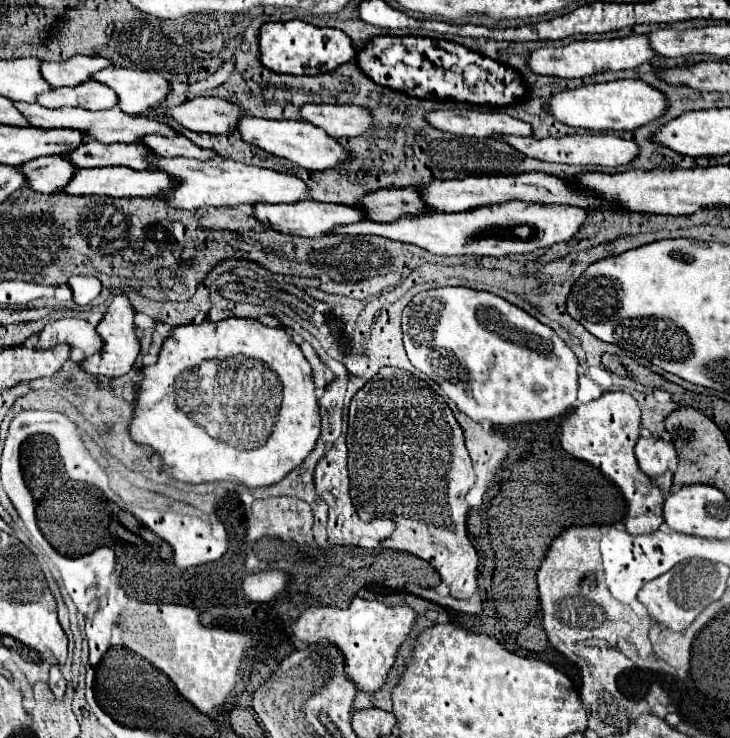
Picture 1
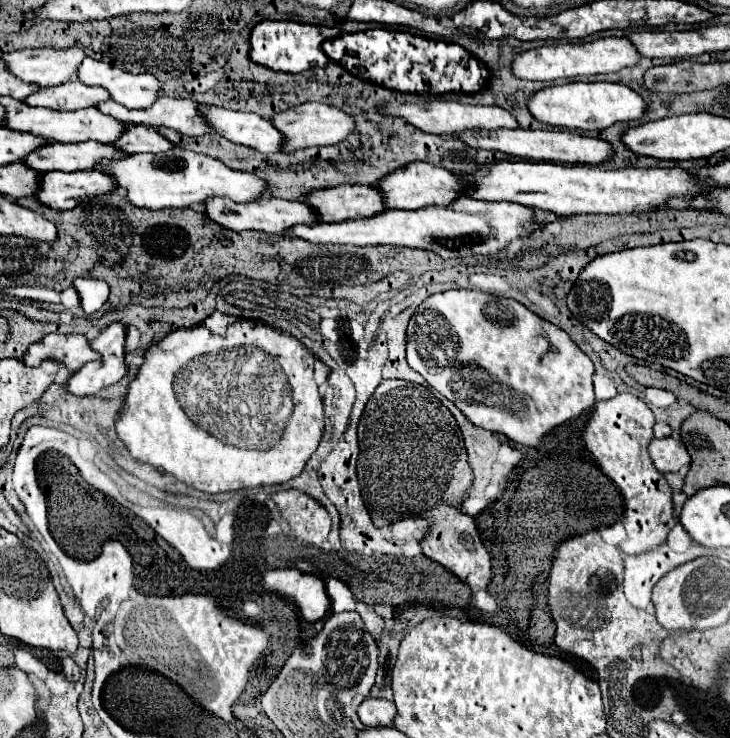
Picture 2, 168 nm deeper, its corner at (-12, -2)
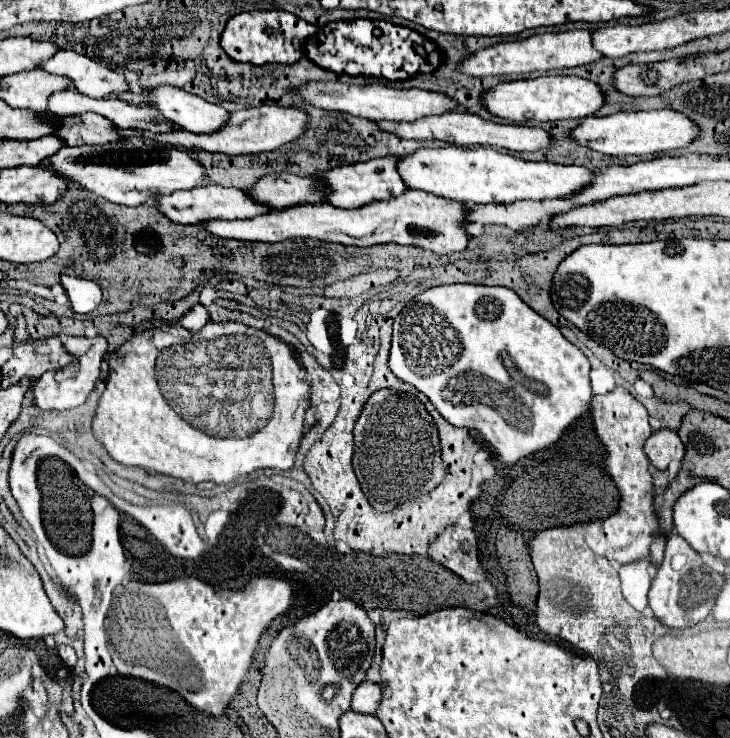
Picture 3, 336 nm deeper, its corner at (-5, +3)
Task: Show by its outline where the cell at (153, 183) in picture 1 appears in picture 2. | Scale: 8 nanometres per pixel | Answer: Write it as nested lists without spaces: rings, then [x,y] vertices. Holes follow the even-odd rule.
[[[98,169],[92,171],[52,171],[44,173],[40,179],[40,191],[36,193],[38,201],[52,207],[52,209],[72,209],[80,205],[82,201],[112,193],[118,185],[108,177],[108,173],[102,173]]]

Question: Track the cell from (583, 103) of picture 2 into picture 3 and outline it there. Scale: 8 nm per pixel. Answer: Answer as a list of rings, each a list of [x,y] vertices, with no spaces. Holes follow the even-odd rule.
[[[539,76],[527,80],[499,82],[481,96],[481,104],[487,108],[489,114],[507,118],[511,122],[525,122],[525,120],[555,122],[569,118],[581,120],[585,116],[593,116],[601,108],[603,100],[605,96],[597,84],[577,76]]]

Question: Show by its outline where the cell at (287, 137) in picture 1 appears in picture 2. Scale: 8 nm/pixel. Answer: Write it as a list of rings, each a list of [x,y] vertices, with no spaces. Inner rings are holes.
[[[206,105],[202,109],[202,117],[218,135],[260,153],[278,153],[280,145],[284,145],[280,131],[268,119],[262,119],[256,113],[228,111],[224,107]]]

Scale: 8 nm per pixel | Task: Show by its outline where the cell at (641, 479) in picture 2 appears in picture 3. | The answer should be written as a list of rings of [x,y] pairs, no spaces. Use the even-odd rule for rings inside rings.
[[[617,386],[615,390],[603,396],[593,396],[591,416],[597,436],[607,448],[607,472],[611,474],[621,492],[621,504],[615,514],[603,520],[603,534],[599,538],[587,538],[587,544],[599,556],[615,560],[623,566],[631,564],[633,560],[647,558],[649,544],[653,542],[659,530],[657,514],[653,508],[653,478],[649,474],[649,460],[643,452],[643,444],[653,430],[647,422],[645,406],[639,400],[635,400],[623,386]]]

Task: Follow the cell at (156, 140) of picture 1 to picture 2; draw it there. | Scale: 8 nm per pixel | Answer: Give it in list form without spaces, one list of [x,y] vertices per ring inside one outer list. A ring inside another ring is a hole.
[[[128,125],[124,135],[118,141],[114,141],[114,145],[126,153],[162,153],[176,147],[156,129],[146,125]]]

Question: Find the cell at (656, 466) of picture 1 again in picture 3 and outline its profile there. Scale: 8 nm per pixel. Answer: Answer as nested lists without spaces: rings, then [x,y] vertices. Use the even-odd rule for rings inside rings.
[[[657,430],[645,442],[645,454],[657,470],[667,470],[671,460],[685,456],[685,446],[673,430]]]

